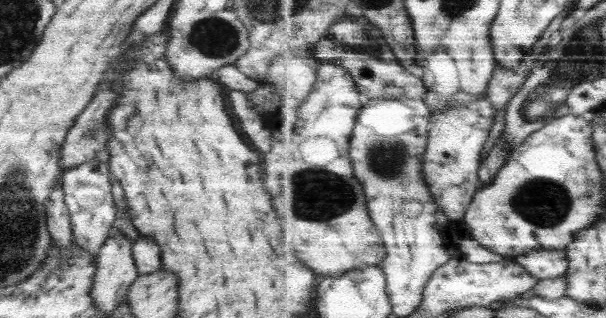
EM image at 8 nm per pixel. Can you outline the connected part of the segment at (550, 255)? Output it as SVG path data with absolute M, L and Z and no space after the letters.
M538 249L519 255L515 261L540 280L568 275L569 260L565 250Z

